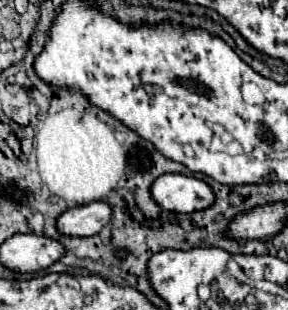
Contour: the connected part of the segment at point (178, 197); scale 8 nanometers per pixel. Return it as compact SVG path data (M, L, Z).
M173 173L155 179L151 195L165 211L173 213L195 213L215 203L215 193L203 179Z

